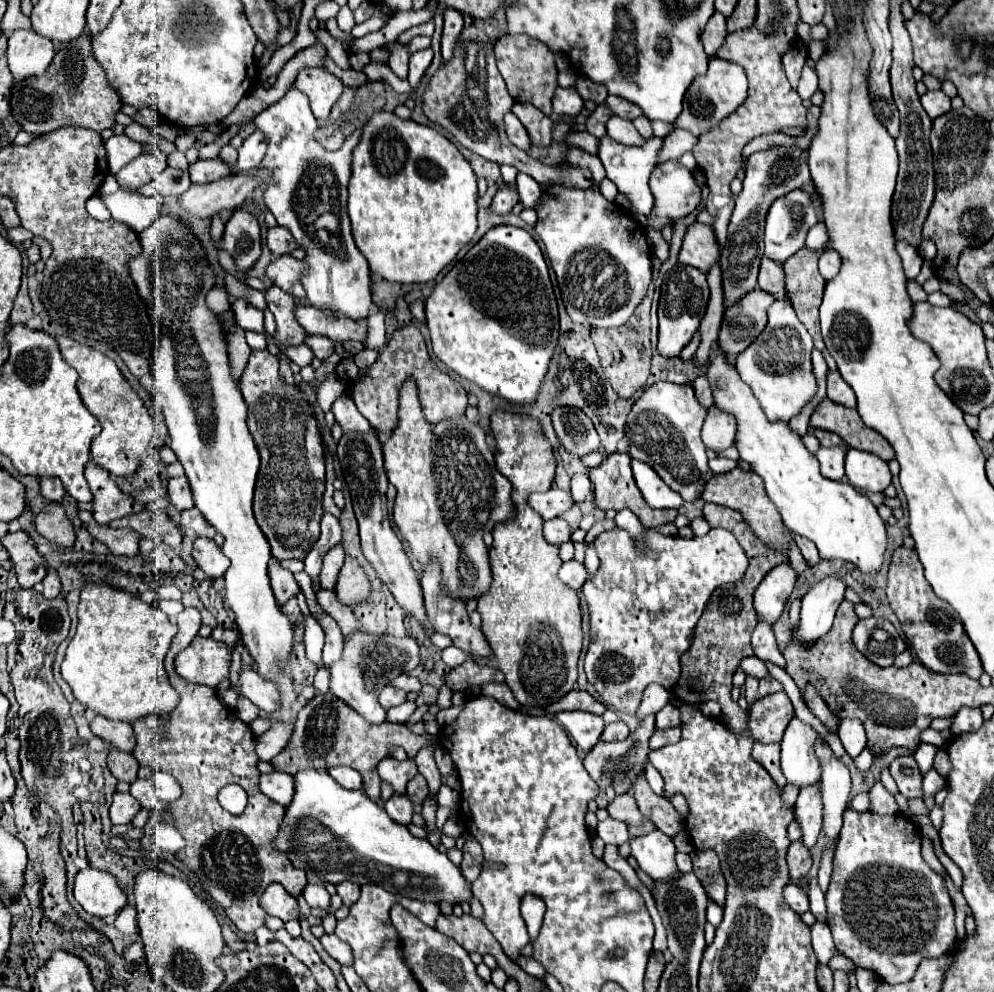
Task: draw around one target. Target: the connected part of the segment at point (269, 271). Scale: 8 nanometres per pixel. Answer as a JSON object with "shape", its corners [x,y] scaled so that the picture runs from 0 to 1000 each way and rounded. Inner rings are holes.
{"shape":[[[292,256],[276,260],[268,270],[268,278],[276,288],[284,290],[290,296],[296,296],[300,302],[306,302],[308,298],[302,286],[302,274],[304,274],[304,262],[298,262]]]}

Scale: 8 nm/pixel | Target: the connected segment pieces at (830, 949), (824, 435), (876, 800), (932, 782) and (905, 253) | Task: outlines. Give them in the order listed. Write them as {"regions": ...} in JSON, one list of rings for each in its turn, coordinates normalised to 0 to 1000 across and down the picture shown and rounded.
{"regions":[[[[821,929],[815,933],[817,938],[817,956],[824,971],[832,973],[835,967],[841,962],[841,954],[835,944],[835,935],[829,929]]],[[[815,431],[815,435],[825,444],[825,450],[841,450],[841,448],[849,448],[849,444],[839,438],[839,435],[831,435],[831,433],[823,433],[823,431]]],[[[881,788],[877,792],[873,802],[875,802],[875,819],[879,819],[879,821],[899,821],[899,819],[903,819],[903,810],[901,810],[899,802],[885,788]]],[[[938,774],[932,782],[930,782],[930,786],[928,786],[928,798],[930,798],[930,804],[934,804],[934,802],[940,802],[942,798],[946,798],[948,794],[950,794],[950,784]]],[[[901,244],[901,252],[903,252],[905,260],[907,260],[907,268],[909,268],[911,280],[920,282],[926,276],[926,270],[928,270],[926,256],[913,244]]]]}

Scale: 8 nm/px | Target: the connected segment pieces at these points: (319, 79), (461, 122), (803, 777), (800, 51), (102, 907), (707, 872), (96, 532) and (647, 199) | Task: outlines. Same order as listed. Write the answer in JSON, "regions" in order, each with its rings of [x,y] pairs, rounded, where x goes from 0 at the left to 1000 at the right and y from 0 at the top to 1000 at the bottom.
{"regions":[[[[306,69],[302,71],[296,89],[310,97],[316,117],[320,121],[328,121],[332,117],[334,107],[344,97],[346,85],[326,69]]],[[[479,26],[467,28],[457,52],[459,52],[457,58],[451,65],[443,67],[443,71],[435,77],[433,85],[427,91],[427,115],[435,123],[441,123],[455,137],[459,137],[459,141],[467,149],[483,155],[489,161],[517,167],[523,173],[533,175],[541,185],[565,185],[584,192],[594,190],[596,175],[592,169],[581,169],[571,165],[549,167],[543,161],[535,159],[531,153],[511,143],[505,131],[505,117],[517,107],[517,101],[513,99],[509,85],[499,69],[497,50],[491,36]]],[[[799,724],[785,748],[787,752],[787,780],[793,790],[811,794],[823,788],[823,764],[819,760],[819,744],[827,744],[817,732]]],[[[799,48],[799,50],[793,50],[789,54],[789,71],[791,71],[791,77],[793,77],[793,83],[803,89],[803,81],[805,81],[805,71],[811,63],[811,56],[813,52],[809,48]]],[[[95,875],[76,881],[74,905],[89,921],[99,925],[117,921],[127,913],[127,901],[117,893],[115,885]]],[[[716,857],[710,859],[698,859],[696,861],[696,871],[698,871],[698,881],[706,889],[712,905],[720,909],[722,913],[728,913],[728,903],[730,903],[730,889],[724,879],[724,869],[722,863]]],[[[80,516],[80,522],[87,528],[89,536],[97,544],[107,548],[113,558],[121,558],[121,560],[137,560],[139,558],[141,538],[137,538],[133,534],[115,534],[111,530],[103,530],[103,528],[95,526],[91,516]]],[[[608,137],[604,141],[604,147],[602,147],[602,159],[606,161],[608,169],[610,171],[610,178],[620,188],[622,192],[626,192],[632,200],[634,200],[634,214],[644,214],[644,216],[650,216],[654,218],[656,216],[656,210],[658,210],[658,198],[654,194],[654,188],[652,188],[652,179],[654,179],[654,173],[658,171],[658,165],[660,165],[660,155],[666,147],[666,139],[652,139],[648,147],[644,149],[638,149],[638,147],[628,147],[628,145],[622,145],[618,143],[616,139]]]]}

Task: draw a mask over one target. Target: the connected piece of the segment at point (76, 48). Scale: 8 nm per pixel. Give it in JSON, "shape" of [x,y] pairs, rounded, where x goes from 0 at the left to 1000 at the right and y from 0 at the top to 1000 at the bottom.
{"shape":[[[87,34],[62,46],[44,77],[14,85],[10,105],[12,117],[22,131],[34,135],[48,135],[62,127],[80,127],[101,133],[115,127],[115,113],[123,107],[117,91],[109,87],[103,69],[95,63],[91,38],[87,38]]]}

